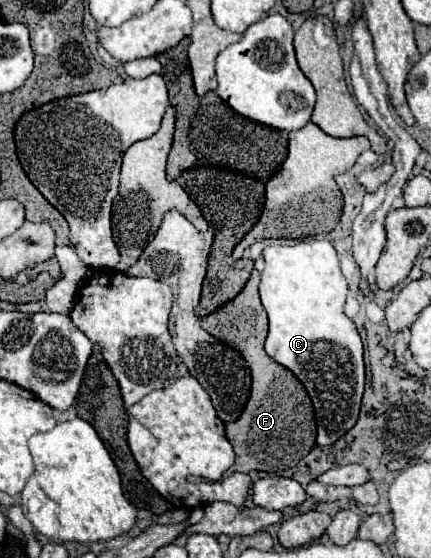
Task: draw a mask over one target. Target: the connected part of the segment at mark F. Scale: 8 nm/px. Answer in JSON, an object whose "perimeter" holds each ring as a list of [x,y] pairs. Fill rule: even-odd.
{"perimeter":[[[253,271],[243,291],[217,311],[201,317],[201,327],[217,337],[219,341],[235,347],[251,369],[251,395],[239,421],[227,423],[227,439],[235,449],[237,463],[230,467],[225,476],[235,471],[283,471],[295,467],[315,447],[317,427],[313,421],[311,399],[301,381],[283,365],[275,363],[263,349],[267,337],[267,313],[261,305],[258,286],[261,275]],[[301,419],[301,421],[299,421]]]}

